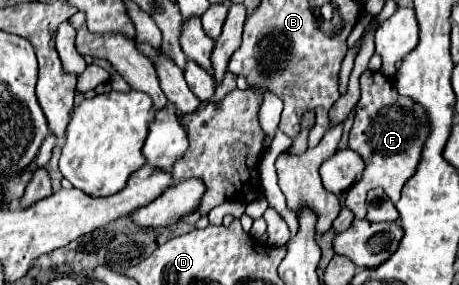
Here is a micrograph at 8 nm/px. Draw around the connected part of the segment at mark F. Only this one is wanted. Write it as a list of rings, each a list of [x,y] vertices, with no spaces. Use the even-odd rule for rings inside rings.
[[[366,70],[360,76],[362,96],[356,104],[354,124],[350,130],[350,148],[358,152],[366,164],[362,178],[346,192],[346,206],[354,212],[356,218],[366,216],[366,194],[372,188],[384,188],[392,202],[400,200],[400,190],[416,172],[420,164],[420,154],[424,140],[430,134],[430,124],[426,110],[408,96],[398,94],[394,80],[386,78],[382,72]],[[390,108],[390,114],[382,114]]]

